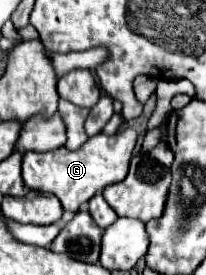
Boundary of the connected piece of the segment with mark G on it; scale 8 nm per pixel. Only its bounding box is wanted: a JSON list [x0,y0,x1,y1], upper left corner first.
[22,128,136,212]

